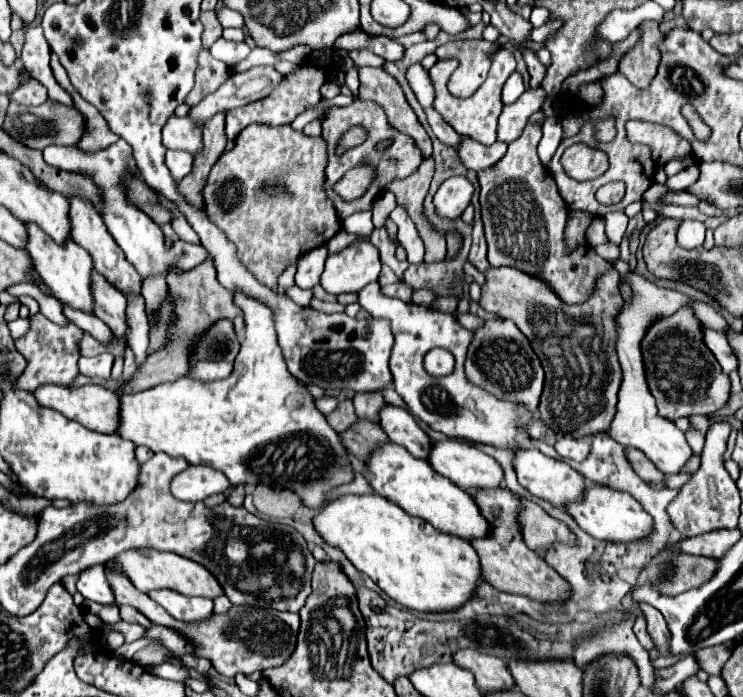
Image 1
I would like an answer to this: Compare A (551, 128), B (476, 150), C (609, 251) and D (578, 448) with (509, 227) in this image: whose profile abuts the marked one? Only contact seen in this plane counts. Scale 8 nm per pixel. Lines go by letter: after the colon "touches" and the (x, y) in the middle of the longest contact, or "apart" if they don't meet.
A: touches (537, 148)
B: touches (495, 163)
C: touches (598, 254)
D: apart

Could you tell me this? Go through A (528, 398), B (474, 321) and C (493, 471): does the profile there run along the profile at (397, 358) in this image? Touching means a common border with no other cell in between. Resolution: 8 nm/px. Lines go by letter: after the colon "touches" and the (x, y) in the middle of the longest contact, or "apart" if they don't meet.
A: touches (487, 391)
B: touches (461, 325)
C: touches (460, 438)

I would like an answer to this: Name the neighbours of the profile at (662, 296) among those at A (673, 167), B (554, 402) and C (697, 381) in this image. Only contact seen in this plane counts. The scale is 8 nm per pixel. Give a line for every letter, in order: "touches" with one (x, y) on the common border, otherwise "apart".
A: apart
B: touches (618, 363)
C: touches (643, 359)

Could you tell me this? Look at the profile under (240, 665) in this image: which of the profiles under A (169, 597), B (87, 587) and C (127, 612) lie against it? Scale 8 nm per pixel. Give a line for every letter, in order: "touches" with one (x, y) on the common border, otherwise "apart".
A: touches (172, 616)
B: touches (110, 587)
C: touches (138, 611)

